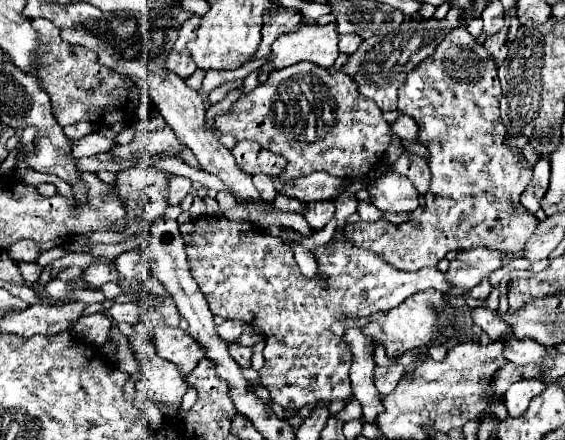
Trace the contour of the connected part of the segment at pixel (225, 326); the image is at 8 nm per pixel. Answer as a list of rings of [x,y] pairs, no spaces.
[[[226,320],[216,326],[218,335],[227,342],[232,342],[243,333],[245,323],[240,320]]]

